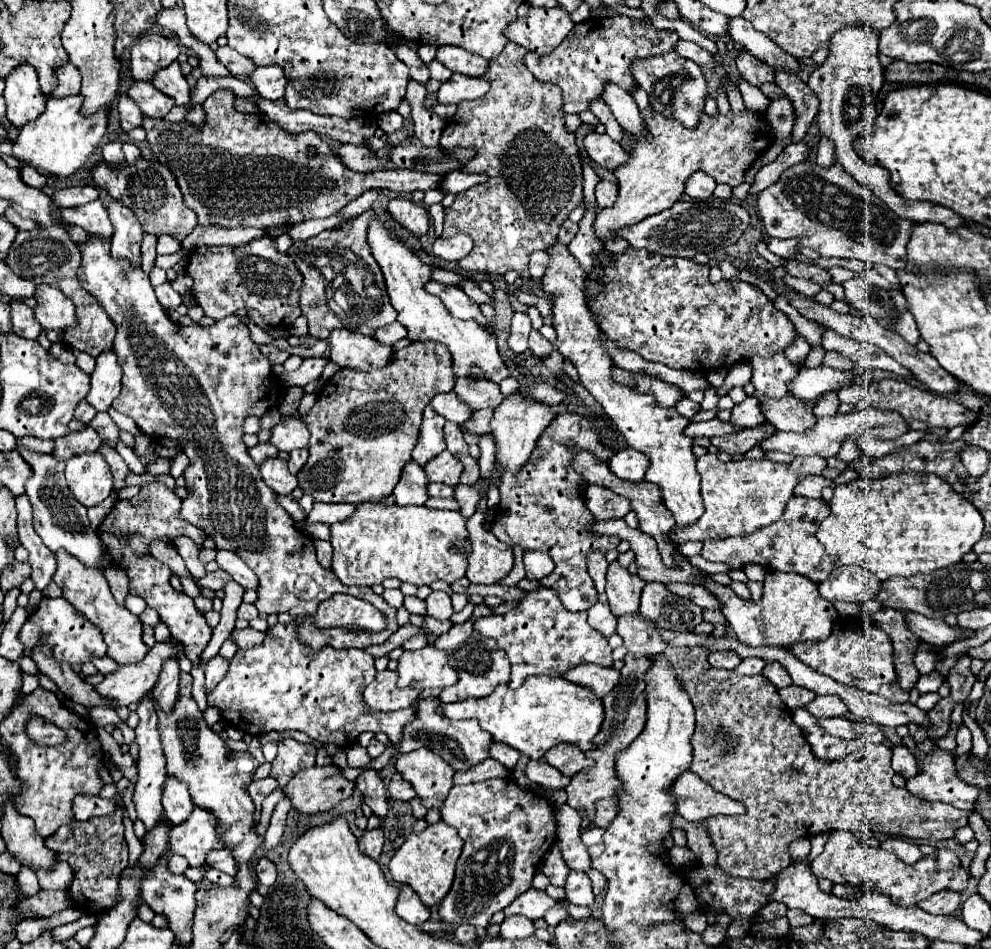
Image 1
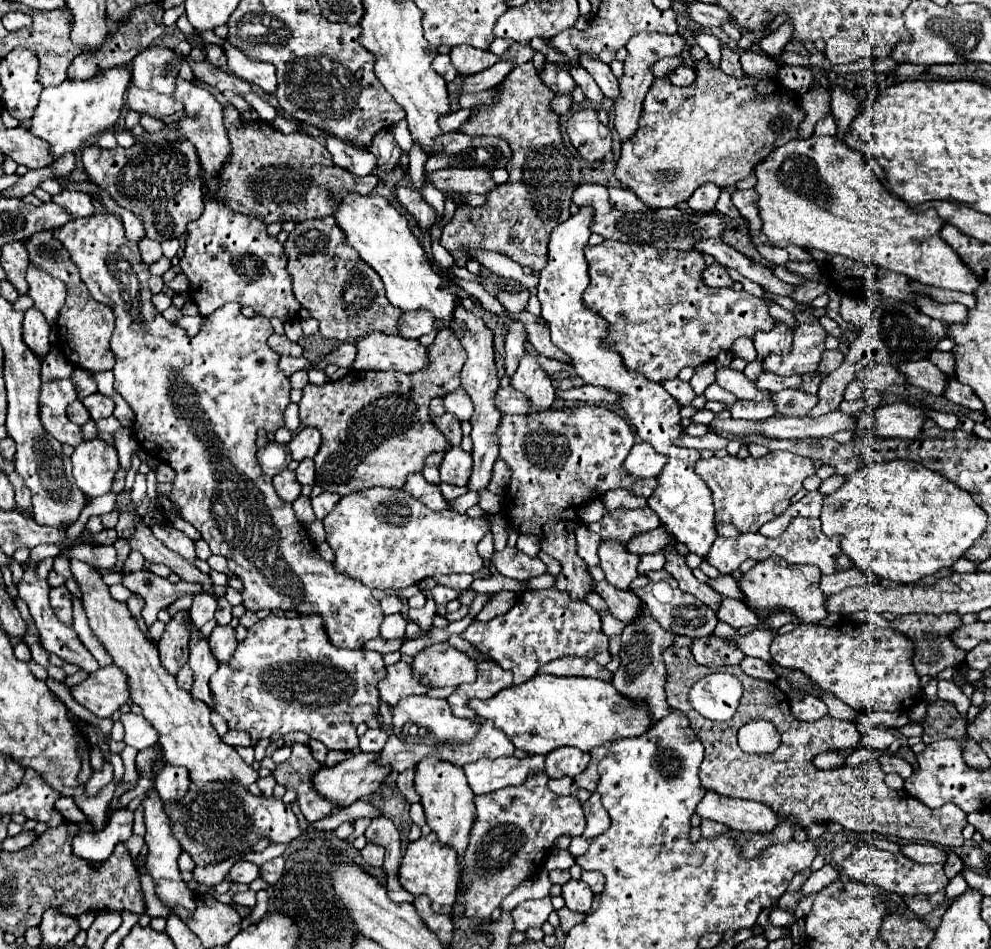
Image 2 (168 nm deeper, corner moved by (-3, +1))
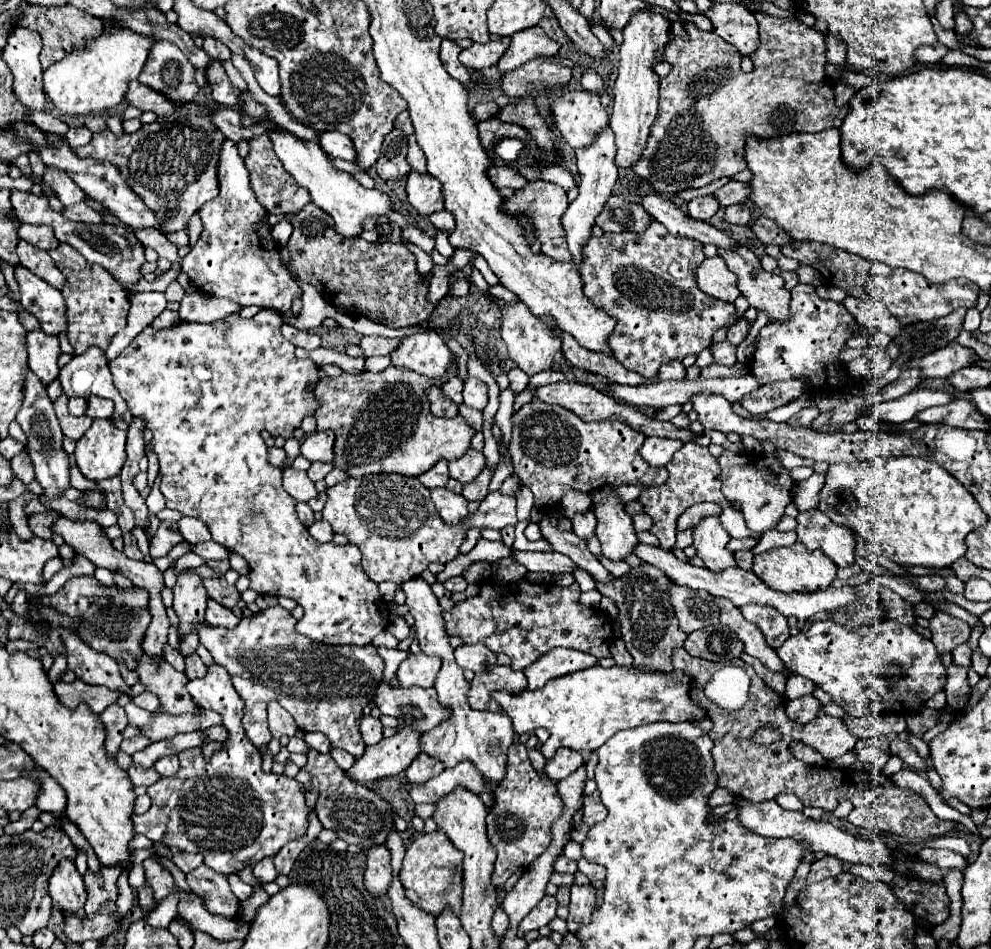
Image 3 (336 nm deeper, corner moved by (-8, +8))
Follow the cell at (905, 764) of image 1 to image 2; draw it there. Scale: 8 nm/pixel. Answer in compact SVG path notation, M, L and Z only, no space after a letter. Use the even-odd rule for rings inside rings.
M898 753L896 755L882 755L878 761L886 773L896 773L902 779L908 779L912 775L912 765L904 757L900 757Z

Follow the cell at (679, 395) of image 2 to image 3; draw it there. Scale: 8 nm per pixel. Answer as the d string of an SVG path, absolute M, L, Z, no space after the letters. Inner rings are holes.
M681 360L665 362L659 368L659 380L683 380L683 378L685 378L685 366L681 364Z

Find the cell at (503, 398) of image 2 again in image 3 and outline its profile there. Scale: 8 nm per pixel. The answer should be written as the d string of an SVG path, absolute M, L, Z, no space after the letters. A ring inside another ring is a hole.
M561 380L557 384L549 384L543 388L535 390L535 398L547 402L547 404L559 404L571 412L575 412L579 418L585 418L585 422L601 422L601 420L617 420L623 422L635 430L639 430L645 436L661 436L661 438L677 438L681 442L689 442L695 434L689 430L679 430L675 428L671 422L659 422L655 418L649 418L645 412L641 412L635 406L627 406L625 402L617 402L615 398L611 398L609 394L599 392L595 386L591 384L581 384L577 380Z

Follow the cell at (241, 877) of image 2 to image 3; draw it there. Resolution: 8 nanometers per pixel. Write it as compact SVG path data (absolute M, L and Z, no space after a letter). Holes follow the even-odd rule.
M263 858L261 862L257 862L255 868L253 868L253 874L255 874L255 878L257 878L261 884L273 882L273 880L279 876L277 870L275 870L275 866L273 866L273 860L271 860L271 858Z

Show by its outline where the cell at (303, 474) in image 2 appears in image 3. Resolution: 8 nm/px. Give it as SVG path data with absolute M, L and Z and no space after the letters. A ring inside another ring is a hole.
M313 462L313 464L311 464L311 468L307 470L307 474L309 474L309 478L311 478L313 482L317 482L317 480L323 480L331 470L333 470L333 466L331 466L331 464Z

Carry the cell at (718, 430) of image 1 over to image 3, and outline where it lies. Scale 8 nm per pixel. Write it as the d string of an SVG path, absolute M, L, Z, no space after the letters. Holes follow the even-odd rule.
M919 388L919 390L913 390L913 392L897 398L897 400L873 406L869 410L869 414L875 416L875 418L885 420L889 424L903 424L907 420L913 420L915 414L923 412L925 408L943 406L947 402L953 402L953 396L949 392Z

